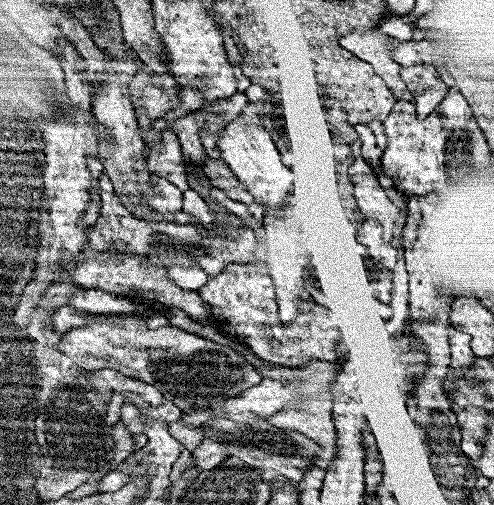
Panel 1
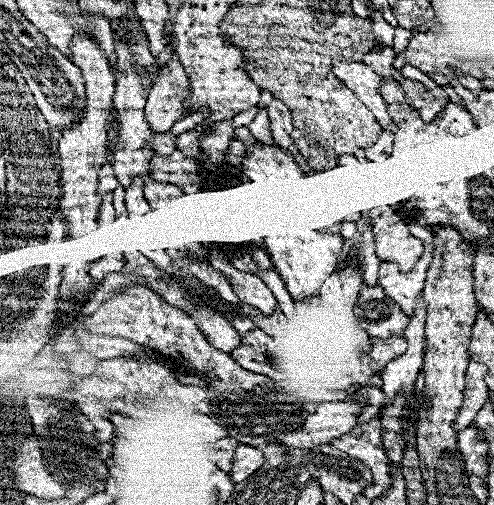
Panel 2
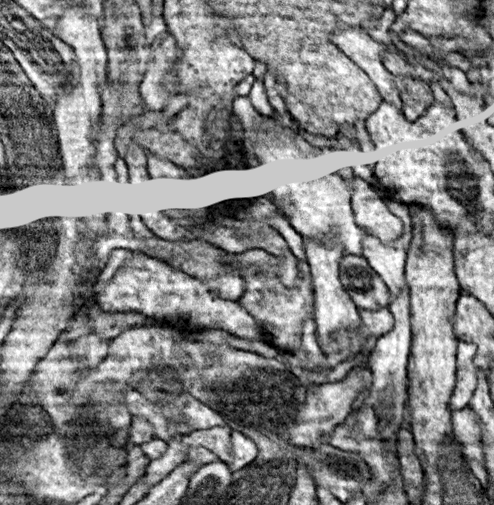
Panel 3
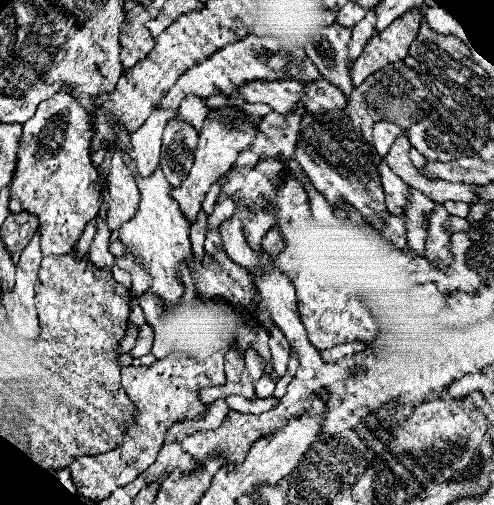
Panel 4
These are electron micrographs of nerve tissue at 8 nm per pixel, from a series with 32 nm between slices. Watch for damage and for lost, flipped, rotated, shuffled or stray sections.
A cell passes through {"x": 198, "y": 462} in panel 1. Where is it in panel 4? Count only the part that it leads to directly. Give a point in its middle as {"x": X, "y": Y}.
{"x": 384, "y": 133}

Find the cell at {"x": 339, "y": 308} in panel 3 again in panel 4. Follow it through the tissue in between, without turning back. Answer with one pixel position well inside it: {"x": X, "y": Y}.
{"x": 226, "y": 136}

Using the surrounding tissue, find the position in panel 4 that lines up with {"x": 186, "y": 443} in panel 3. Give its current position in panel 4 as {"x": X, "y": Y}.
{"x": 428, "y": 187}

